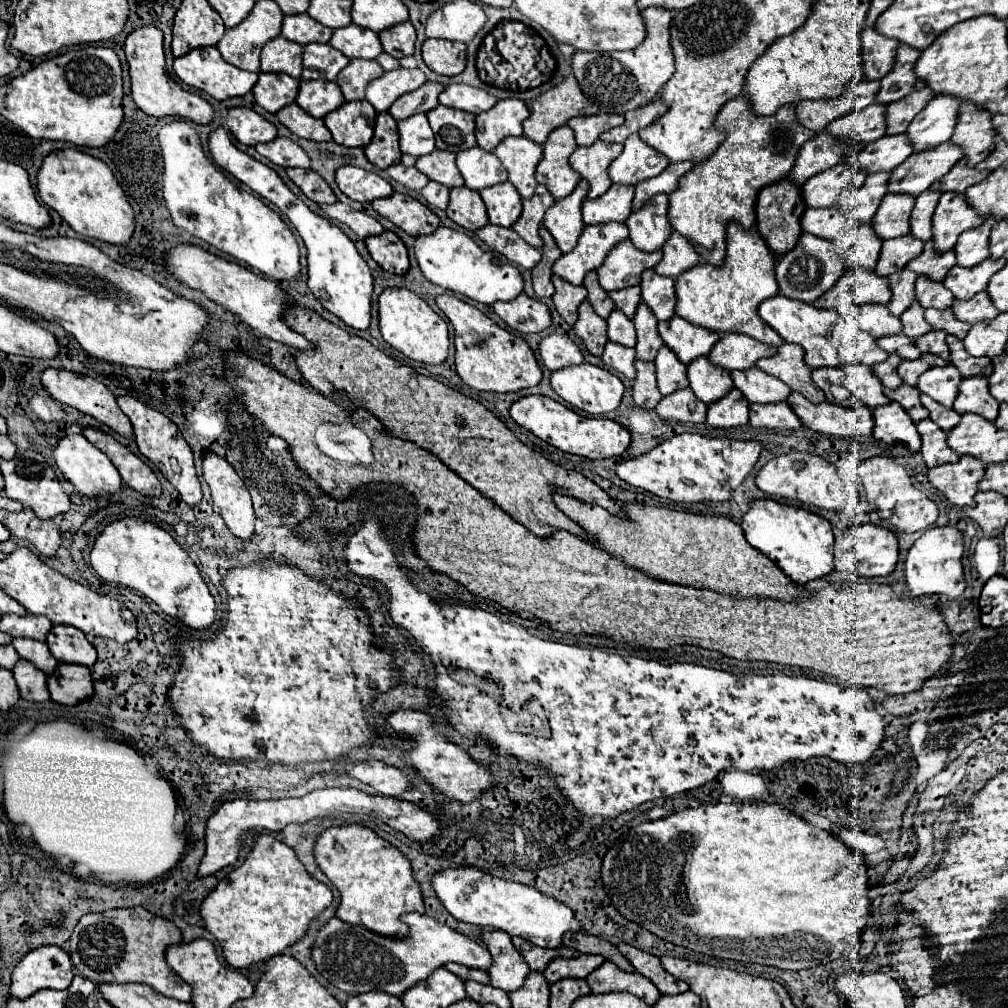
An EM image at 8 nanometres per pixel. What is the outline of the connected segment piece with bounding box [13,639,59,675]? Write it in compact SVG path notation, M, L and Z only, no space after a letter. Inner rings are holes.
M13 639L13 647L17 649L21 659L31 661L45 675L55 673L59 663L55 661L55 657L51 657L47 643L41 643L41 641L35 641L35 639Z

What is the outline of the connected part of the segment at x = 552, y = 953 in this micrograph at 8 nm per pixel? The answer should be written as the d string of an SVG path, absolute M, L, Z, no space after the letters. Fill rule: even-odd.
M513 937L513 945L517 947L517 951L523 955L523 959L527 961L529 969L535 971L535 973L543 973L545 967L557 959L557 957L563 957L563 959L575 959L579 957L579 953L575 949L569 949L569 947L559 947L559 949L539 949L535 945L531 945L527 939L523 937Z

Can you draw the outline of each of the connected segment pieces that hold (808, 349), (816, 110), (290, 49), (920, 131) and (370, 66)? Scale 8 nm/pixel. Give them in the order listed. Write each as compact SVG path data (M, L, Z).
M783 295L771 297L767 301L763 301L759 305L759 315L761 319L773 327L787 343L797 343L805 349L805 363L811 369L819 369L819 367L839 367L839 359L837 359L837 337L833 337L833 327L837 325L839 315L831 309L817 309L809 303L803 301L795 301L795 299L787 299Z
M851 83L847 87L847 91L835 99L821 99L821 101L801 101L795 107L795 115L799 125L819 133L825 129L827 123L839 119L841 115L853 111L855 99L861 95L867 95L867 91L863 91L863 87L869 83Z
M275 37L263 45L261 51L261 71L263 73L287 73L301 79L301 55L303 47L287 41L285 37Z
M949 95L933 97L927 103L927 107L915 115L915 119L905 131L913 151L931 149L935 145L949 141L955 129L959 105L961 101Z
M351 59L349 65L337 75L337 85L341 87L347 101L357 101L365 97L365 87L369 81L383 75L383 69L377 61Z

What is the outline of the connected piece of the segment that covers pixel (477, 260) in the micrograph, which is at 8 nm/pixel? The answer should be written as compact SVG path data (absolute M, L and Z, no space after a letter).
M441 225L429 235L419 235L415 239L415 257L423 275L431 283L485 305L491 305L495 301L511 301L523 291L521 275L513 265L493 259L493 255L483 251L469 235L451 227Z

